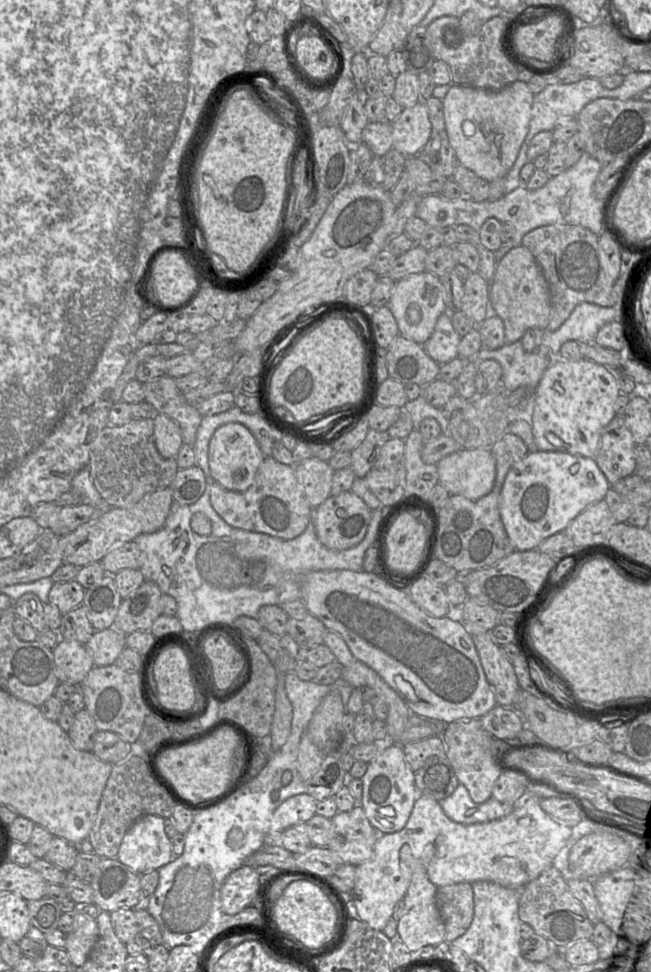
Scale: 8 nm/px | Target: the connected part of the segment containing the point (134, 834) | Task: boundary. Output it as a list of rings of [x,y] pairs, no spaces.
[[[156,815],[138,819],[126,832],[116,858],[139,875],[171,862],[173,850],[165,833],[165,819]]]

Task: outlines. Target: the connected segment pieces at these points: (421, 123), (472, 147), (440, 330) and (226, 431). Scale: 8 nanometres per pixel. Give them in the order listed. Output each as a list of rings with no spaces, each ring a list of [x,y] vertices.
[[[419,102],[412,107],[404,108],[400,116],[391,123],[391,132],[394,149],[406,157],[417,156],[428,142],[432,132],[425,102]]]
[[[516,80],[499,90],[485,90],[471,86],[450,84],[443,102],[445,130],[458,164],[489,182],[503,178],[514,165],[521,145],[529,131],[534,94],[527,83]]]
[[[446,311],[437,320],[430,338],[420,345],[434,361],[442,365],[458,356],[460,340],[461,336],[452,326],[451,314]]]
[[[227,423],[220,426],[209,441],[208,464],[211,477],[220,486],[230,491],[247,490],[264,458],[254,435],[240,423]]]

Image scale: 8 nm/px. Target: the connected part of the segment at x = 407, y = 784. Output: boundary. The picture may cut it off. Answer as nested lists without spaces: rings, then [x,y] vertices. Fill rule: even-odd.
[[[393,744],[383,749],[368,763],[361,781],[363,789],[359,805],[378,834],[394,833],[403,829],[418,798],[414,771],[405,760],[403,746]]]

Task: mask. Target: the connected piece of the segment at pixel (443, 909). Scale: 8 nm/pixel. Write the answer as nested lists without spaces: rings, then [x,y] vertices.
[[[455,883],[438,888],[436,905],[445,924],[447,943],[459,938],[470,927],[474,916],[472,883]]]

